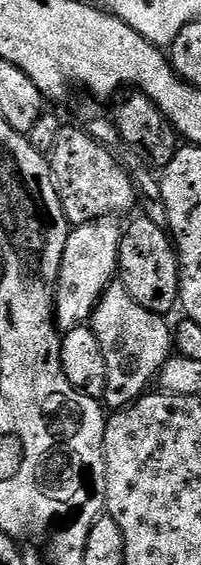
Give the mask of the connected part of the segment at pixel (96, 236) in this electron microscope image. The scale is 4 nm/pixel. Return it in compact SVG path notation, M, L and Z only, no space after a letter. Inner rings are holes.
M110 219L97 220L94 224L78 225L68 235L65 254L61 258L59 281L55 287L55 326L60 333L72 332L90 321L103 292L113 283L119 267L120 225Z

